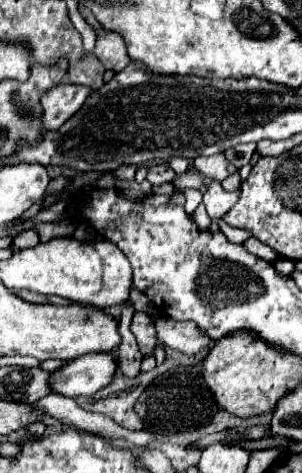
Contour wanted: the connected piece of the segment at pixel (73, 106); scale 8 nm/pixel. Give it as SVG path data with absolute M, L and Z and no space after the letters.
M67 83L49 89L41 97L41 105L45 109L43 115L45 129L49 131L59 129L69 117L73 117L73 113L77 113L77 109L81 109L89 93L93 93L93 89L85 89L83 85L67 85Z

